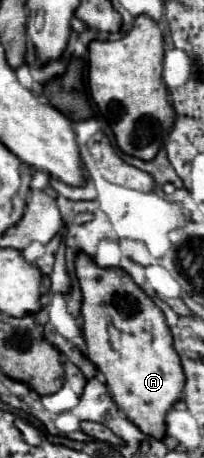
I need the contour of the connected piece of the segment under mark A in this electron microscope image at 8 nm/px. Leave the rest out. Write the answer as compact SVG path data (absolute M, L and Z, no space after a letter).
M77 255L77 279L79 279L79 287L81 287L81 293L83 293L83 307L81 307L81 317L85 321L83 325L83 339L87 343L87 359L93 361L97 365L97 369L105 375L105 383L107 383L107 389L109 393L113 395L113 401L119 405L119 409L123 409L123 413L127 415L127 419L131 423L135 423L145 435L151 435L155 439L163 439L165 437L165 415L167 411L181 399L181 393L183 393L183 385L185 385L185 373L183 373L183 367L181 367L181 361L179 361L179 355L177 351L173 349L173 337L171 337L171 329L167 327L167 321L165 321L165 315L163 311L153 303L153 299L121 269L101 269L95 261L91 261L91 257L87 255Z

